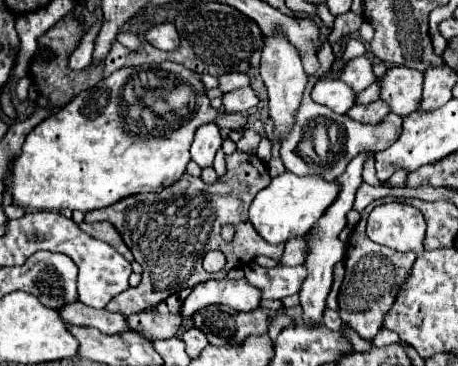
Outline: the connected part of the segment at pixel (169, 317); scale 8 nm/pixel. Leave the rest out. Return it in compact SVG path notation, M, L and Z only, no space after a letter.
M184 288L184 290L176 292L174 296L168 296L166 300L162 300L162 304L158 304L154 308L142 310L138 314L130 314L126 318L128 328L132 328L134 332L138 332L140 336L144 336L150 342L176 336L176 332L182 324L182 318L176 312L188 294L190 294L190 288Z

